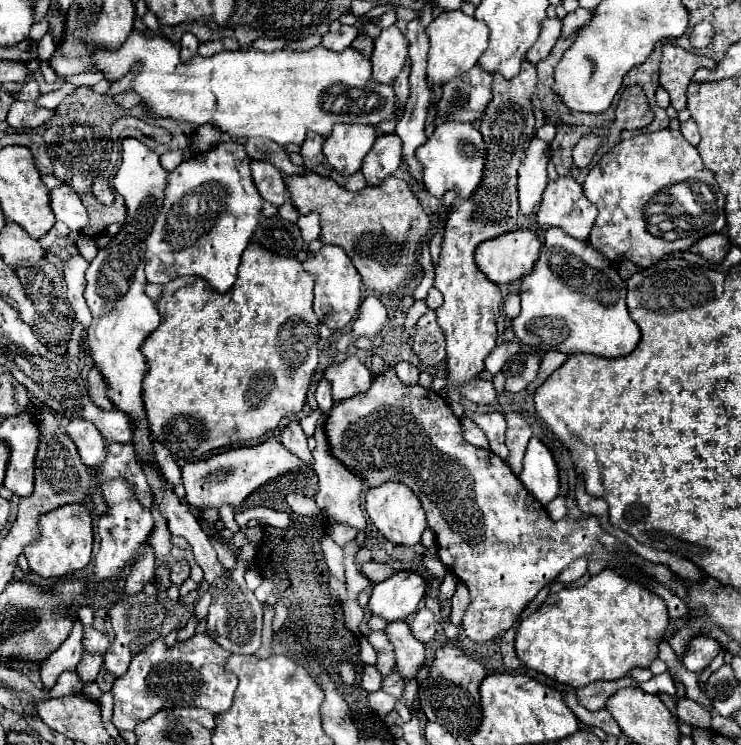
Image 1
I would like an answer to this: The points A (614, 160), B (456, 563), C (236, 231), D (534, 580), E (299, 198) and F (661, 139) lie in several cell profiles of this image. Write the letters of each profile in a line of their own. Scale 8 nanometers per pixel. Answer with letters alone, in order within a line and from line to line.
A F
B D
C
E

